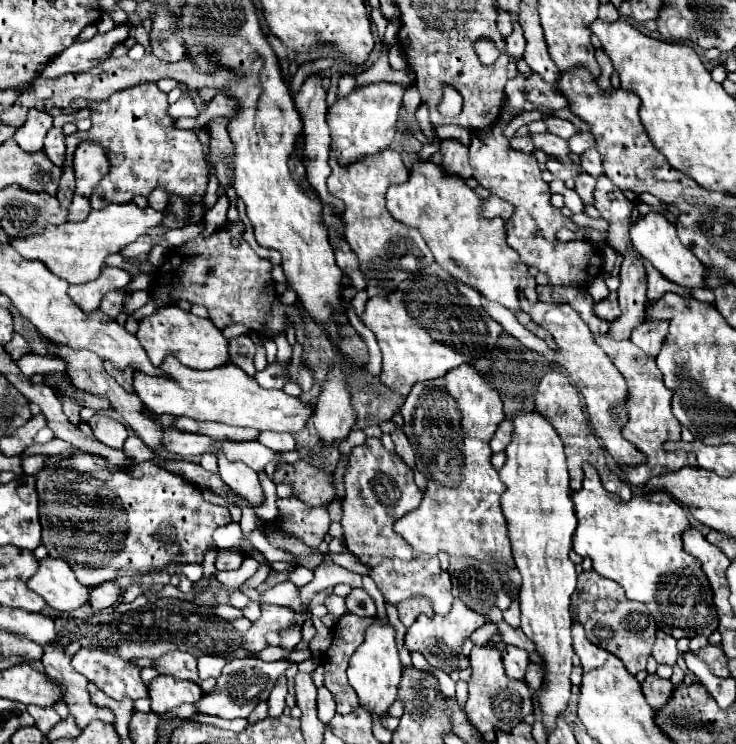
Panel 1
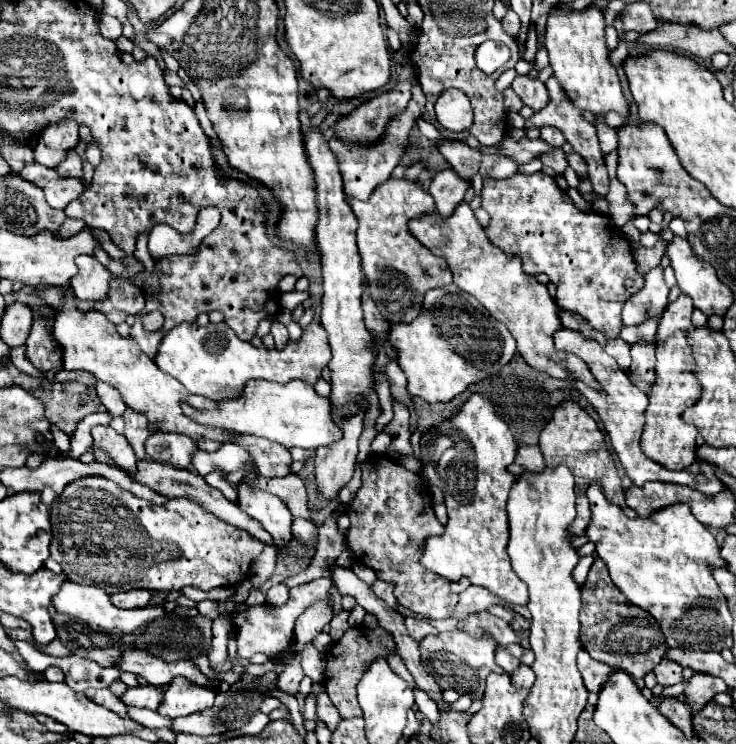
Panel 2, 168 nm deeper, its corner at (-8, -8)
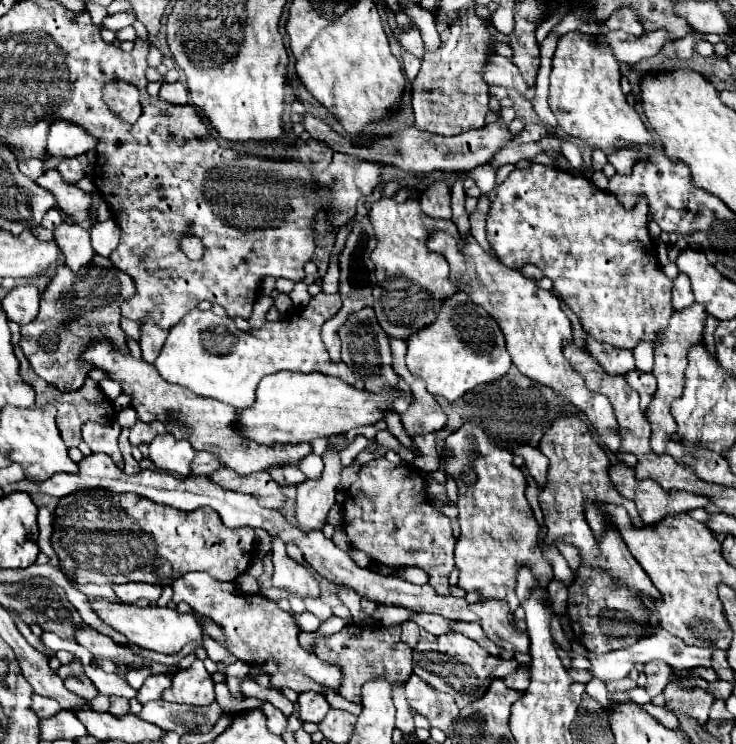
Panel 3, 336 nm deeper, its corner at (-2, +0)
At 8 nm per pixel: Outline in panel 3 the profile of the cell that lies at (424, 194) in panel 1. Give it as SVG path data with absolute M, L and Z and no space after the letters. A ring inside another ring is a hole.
M434 230L426 240L426 246L448 260L450 280L456 284L456 288L464 290L498 322L506 338L506 348L518 370L524 376L550 386L556 394L572 402L580 412L586 414L586 418L602 438L604 446L612 450L618 456L618 460L624 462L626 466L636 466L636 456L620 454L618 424L608 398L604 394L588 390L584 376L562 356L562 342L572 338L572 324L564 314L564 310L560 308L560 300L550 290L542 290L536 278L526 278L518 268L508 268L498 258L490 256L474 240L472 234L462 236L460 246L458 240L446 234L444 230L442 232Z

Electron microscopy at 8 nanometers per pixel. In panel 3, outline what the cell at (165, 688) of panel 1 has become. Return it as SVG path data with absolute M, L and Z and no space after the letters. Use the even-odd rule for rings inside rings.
M196 660L190 668L172 674L172 686L164 690L162 700L184 702L192 706L206 706L214 700L214 682L206 672L202 660Z

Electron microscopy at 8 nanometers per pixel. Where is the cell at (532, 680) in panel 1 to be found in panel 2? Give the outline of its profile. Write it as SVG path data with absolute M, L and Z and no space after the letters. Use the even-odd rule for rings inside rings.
M520 664L518 670L510 678L512 678L512 682L514 682L516 688L530 688L534 684L534 672L526 664Z

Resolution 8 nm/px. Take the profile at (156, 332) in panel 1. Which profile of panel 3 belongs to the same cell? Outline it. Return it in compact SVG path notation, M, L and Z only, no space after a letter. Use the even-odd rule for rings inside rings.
M320 292L304 308L294 312L294 320L284 318L278 322L266 322L260 330L252 332L240 332L232 318L216 316L212 310L192 310L170 328L166 344L154 366L166 382L180 384L198 396L216 398L238 410L244 410L254 402L256 386L266 374L280 370L322 372L354 386L356 376L352 370L344 362L330 362L320 336L322 324L332 318L340 306L340 294Z

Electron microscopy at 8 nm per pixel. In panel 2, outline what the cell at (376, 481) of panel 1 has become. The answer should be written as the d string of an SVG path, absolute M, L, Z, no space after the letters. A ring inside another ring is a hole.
M384 456L362 462L362 486L350 502L348 518L352 526L346 534L346 542L354 558L372 568L380 580L396 584L394 596L402 606L430 618L450 618L454 614L458 594L450 592L450 582L420 564L420 550L426 538L444 532L444 526L436 520L432 500L424 490L420 474Z

